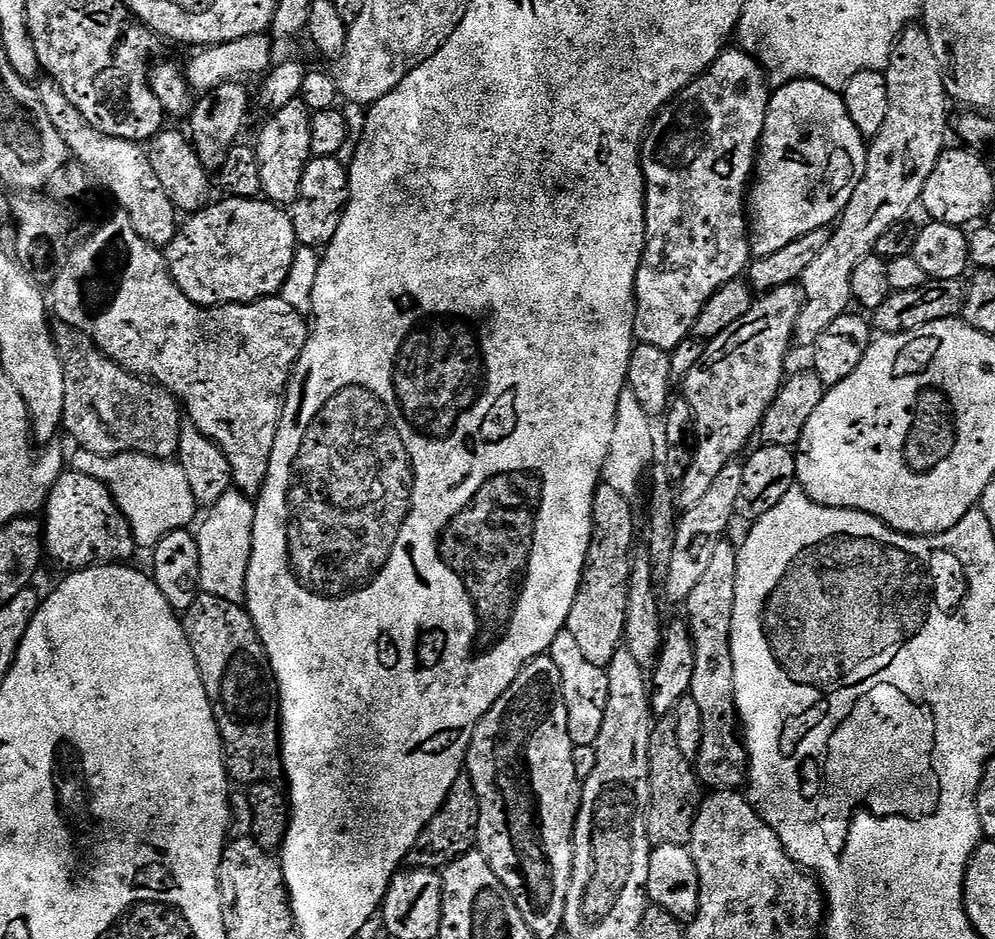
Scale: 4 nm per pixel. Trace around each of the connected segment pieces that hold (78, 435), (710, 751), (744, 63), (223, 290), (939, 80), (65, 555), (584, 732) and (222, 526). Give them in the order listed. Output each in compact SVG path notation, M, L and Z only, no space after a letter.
M57 323L54 335L56 344L60 347L66 382L63 431L68 431L80 443L77 445L83 451L99 456L121 456L127 452L135 452L137 456L172 460L177 455L182 427L182 408L176 397L159 384L149 382L134 372L127 372L121 364L115 364L91 338L76 332L68 324Z
M725 542L714 550L706 575L690 590L690 598L682 605L683 615L694 642L694 682L690 695L698 702L702 714L702 750L694 762L696 775L708 790L740 790L748 782L748 750L742 739L742 725L736 710L734 694L734 658L732 657L732 619L734 618L734 590L738 582L738 548L734 543Z
M739 46L725 47L724 53L714 61L704 73L698 78L694 78L694 82L690 82L690 86L686 86L681 92L679 92L664 109L656 115L655 120L648 128L647 134L640 146L640 169L644 175L644 253L640 259L640 265L638 266L638 274L636 275L636 313L634 314L634 337L639 343L646 346L658 346L658 350L662 350L666 353L671 353L672 349L679 346L684 340L689 339L693 335L696 323L698 322L698 314L702 314L702 310L706 306L706 302L710 302L710 298L722 287L726 286L731 280L743 277L746 269L750 263L750 220L746 215L746 197L750 192L750 181L754 176L754 169L758 159L758 149L760 147L760 135L764 133L764 127L766 126L766 110L768 109L768 97L770 95L770 81L767 76L764 75L764 68L757 62L753 56L744 51Z
M230 196L220 198L217 204L209 203L185 220L188 221L177 227L175 238L163 249L163 253L172 280L178 290L190 298L190 302L201 304L204 308L218 308L221 304L253 304L256 300L279 293L298 247L294 222L281 205L263 198L247 200Z
M909 26L901 32L896 39L895 46L892 47L890 62L883 71L886 78L886 90L890 94L890 110L886 110L886 122L882 125L882 130L871 137L867 145L868 157L866 158L866 170L862 182L858 182L858 190L850 198L850 202L844 207L840 214L840 219L835 221L832 228L830 242L826 242L822 254L806 266L802 277L802 303L798 322L796 323L796 335L794 337L797 345L805 344L811 346L816 343L818 334L834 322L834 318L845 315L849 311L848 304L853 303L852 287L850 278L854 266L862 262L862 258L873 255L878 238L890 230L890 226L899 224L909 219L908 215L920 203L922 186L926 186L926 178L930 178L930 173L938 162L938 158L944 152L948 132L950 136L950 120L948 124L948 104L950 97L944 89L944 75L942 66L938 66L938 58L934 54L934 49L930 47L930 38L922 26Z
M75 470L61 472L59 482L50 490L48 500L42 509L42 535L47 559L61 564L64 570L90 568L94 564L128 562L131 561L131 556L138 552L138 545L132 533L132 523L124 517L122 510L116 505L112 492L98 478Z
M562 631L556 635L550 655L554 666L562 673L562 694L566 698L566 718L570 730L570 742L574 746L595 745L598 734L602 734L602 722L606 718L606 702L610 698L610 682L607 671L582 655L574 634Z
M230 491L222 494L218 502L214 502L207 509L208 517L200 524L200 529L195 529L194 535L200 547L200 590L209 592L218 598L226 598L226 602L244 604L244 591L246 590L246 570L250 564L250 550L252 549L252 527L256 506L253 497L244 496L241 492Z

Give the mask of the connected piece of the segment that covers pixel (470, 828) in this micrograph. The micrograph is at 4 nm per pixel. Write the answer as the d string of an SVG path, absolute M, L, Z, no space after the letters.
M461 774L454 786L450 786L450 794L444 805L430 818L430 822L418 834L418 842L410 850L406 864L408 868L425 868L430 872L442 870L450 862L462 858L467 852L476 848L478 838L478 794L474 790L474 782L466 774Z

